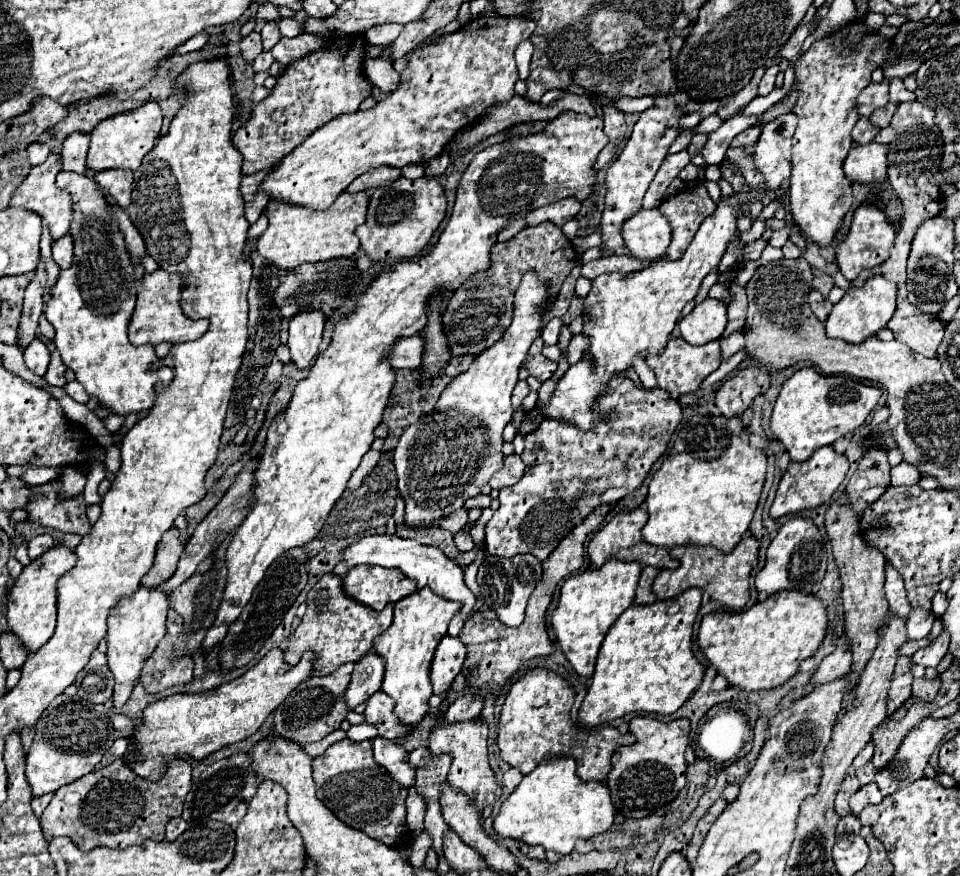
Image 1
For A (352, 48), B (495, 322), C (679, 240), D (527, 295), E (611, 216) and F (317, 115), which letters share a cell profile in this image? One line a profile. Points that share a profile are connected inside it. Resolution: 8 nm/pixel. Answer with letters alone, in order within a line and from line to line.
A F
B
C
D
E

